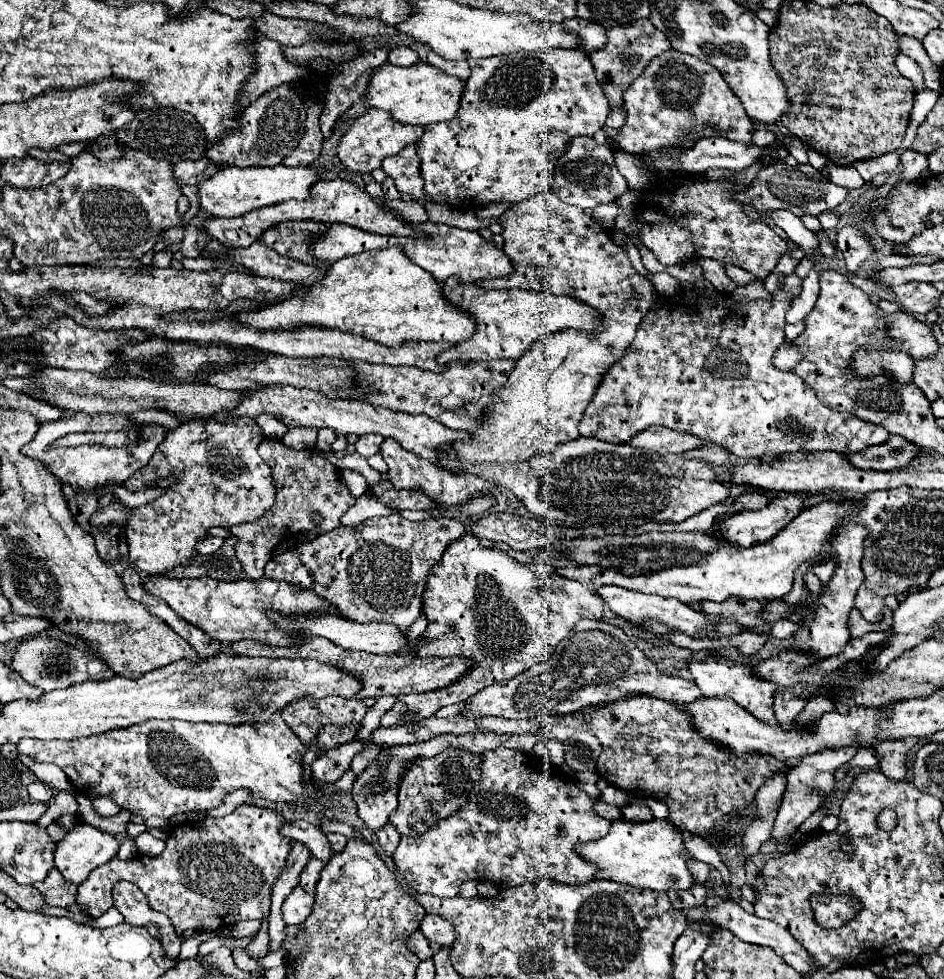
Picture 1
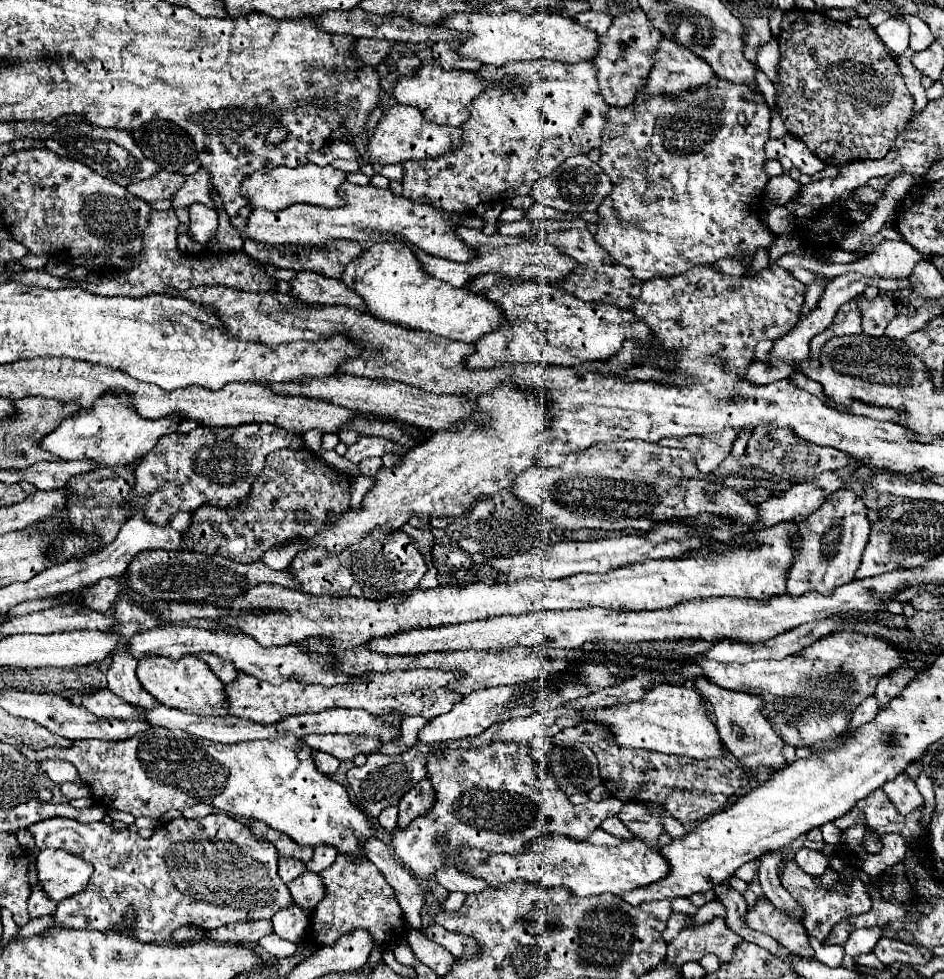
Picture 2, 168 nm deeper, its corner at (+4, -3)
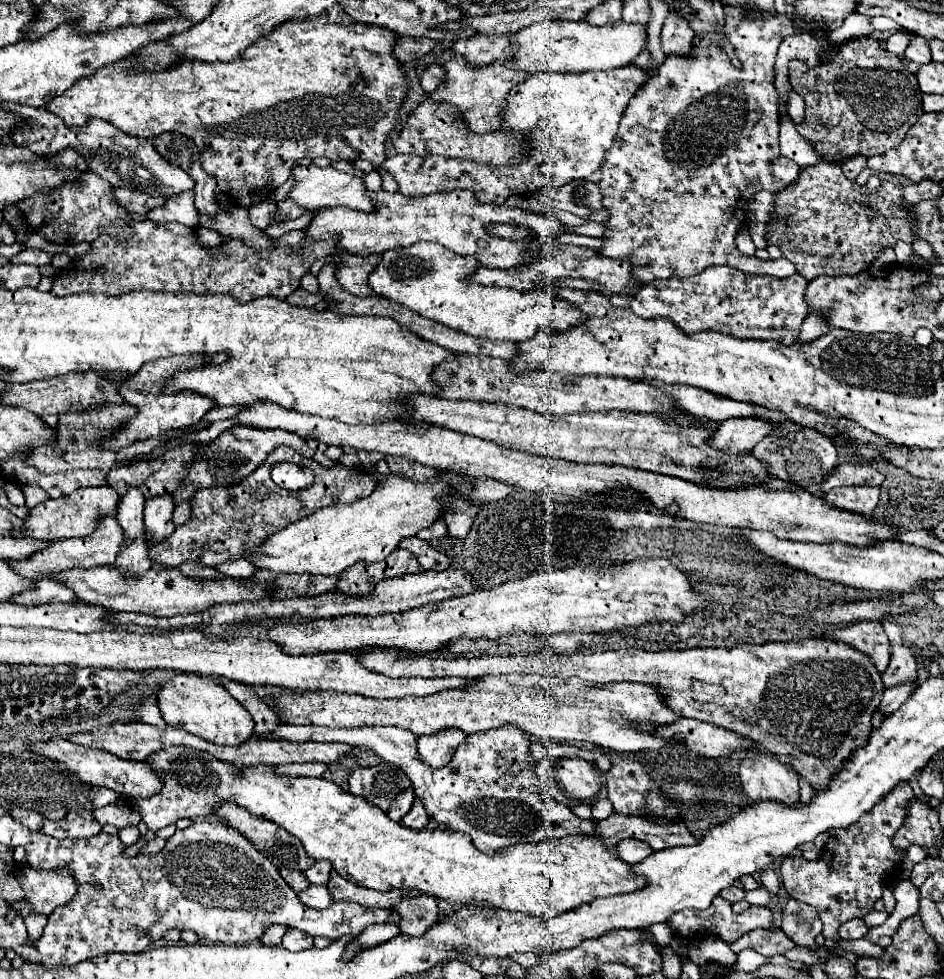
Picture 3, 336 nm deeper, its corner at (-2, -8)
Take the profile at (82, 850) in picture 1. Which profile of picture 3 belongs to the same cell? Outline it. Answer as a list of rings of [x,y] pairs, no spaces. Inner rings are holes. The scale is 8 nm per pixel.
[[[22,868],[18,872],[20,884],[24,886],[26,900],[32,904],[34,912],[52,914],[54,908],[68,904],[76,892],[78,882],[72,870],[34,870]]]

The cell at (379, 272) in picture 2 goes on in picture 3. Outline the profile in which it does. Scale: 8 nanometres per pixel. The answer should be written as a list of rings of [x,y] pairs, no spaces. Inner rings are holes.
[[[420,242],[410,248],[384,252],[382,262],[368,276],[368,284],[380,298],[394,300],[422,318],[476,338],[520,342],[530,340],[538,330],[566,330],[584,320],[584,314],[580,314],[576,306],[562,302],[562,298],[546,290],[516,292],[512,288],[468,284],[464,276],[472,274],[476,268],[478,264],[474,258],[452,254],[440,244]]]

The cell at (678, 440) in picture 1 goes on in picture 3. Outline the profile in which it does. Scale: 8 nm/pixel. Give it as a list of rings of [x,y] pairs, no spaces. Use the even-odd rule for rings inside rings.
[[[732,418],[720,424],[708,444],[728,454],[744,454],[768,434],[768,426],[770,422],[760,418]]]

